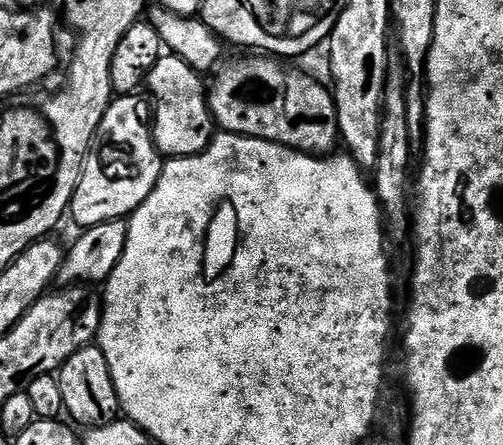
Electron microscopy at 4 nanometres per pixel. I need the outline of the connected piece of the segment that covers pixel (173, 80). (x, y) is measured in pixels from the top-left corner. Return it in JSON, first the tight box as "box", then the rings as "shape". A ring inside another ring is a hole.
{"box":[145,53,217,159],"shape":[[[164,53],[153,65],[145,84],[151,90],[153,100],[153,134],[155,147],[160,155],[173,159],[186,159],[188,155],[200,155],[217,131],[217,124],[211,117],[211,106],[207,103],[208,84],[203,83],[204,76],[194,71],[181,57]],[[155,98],[155,103],[154,99]]]}

